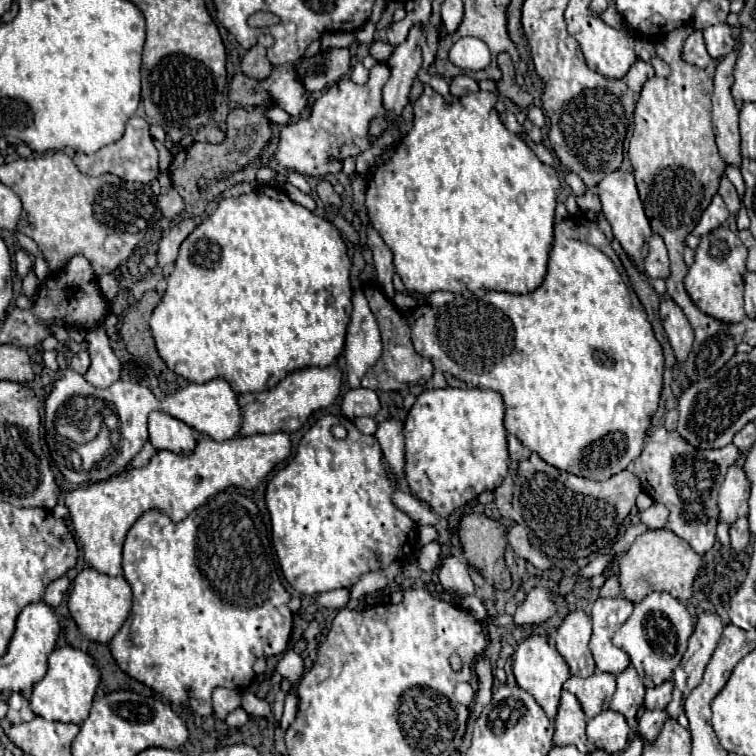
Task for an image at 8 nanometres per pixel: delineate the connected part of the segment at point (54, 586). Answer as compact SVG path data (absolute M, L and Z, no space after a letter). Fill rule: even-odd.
M63 575L63 577L55 579L55 581L47 587L43 601L45 601L47 605L51 605L51 607L57 607L57 605L61 603L61 599L63 599L65 591L69 589L69 585L71 585L71 581L69 581L69 577L67 577L67 575Z

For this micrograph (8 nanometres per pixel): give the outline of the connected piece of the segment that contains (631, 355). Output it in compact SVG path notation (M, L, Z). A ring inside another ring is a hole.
M567 217L554 227L553 249L549 253L549 271L543 281L543 285L527 295L511 295L511 293L497 293L497 291L483 291L483 293L469 293L465 291L463 295L457 295L457 299L445 307L433 307L433 305L419 305L411 313L411 337L413 337L413 347L415 351L429 359L435 369L441 369L443 373L451 373L453 377L471 383L473 387L483 387L483 389L493 389L503 395L505 401L505 427L509 433L513 433L525 447L535 451L543 461L549 465L569 471L573 475L581 475L593 481L605 481L611 475L623 471L629 467L631 461L635 461L641 455L643 449L643 439L645 433L651 425L651 415L657 411L661 389L663 389L663 349L659 341L655 339L653 327L647 319L645 307L641 305L639 297L625 285L621 273L617 271L615 263L609 257L617 257L615 251L611 249L611 243L599 229L599 225L591 219L585 217ZM499 309L503 315L509 317L511 323L499 321Z

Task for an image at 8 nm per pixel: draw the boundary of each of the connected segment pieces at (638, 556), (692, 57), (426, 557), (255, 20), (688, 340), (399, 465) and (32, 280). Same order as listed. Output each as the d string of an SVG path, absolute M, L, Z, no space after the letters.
M647 529L643 535L639 535L631 549L619 555L619 583L621 591L627 599L633 603L639 603L645 595L653 591L667 591L679 601L687 601L693 595L693 581L697 571L703 565L703 559L699 553L691 549L687 541L677 537L669 529Z
M693 31L683 47L683 59L691 65L697 65L701 69L707 67L707 63L711 61L707 49L705 49L705 41L703 41L703 33L701 31Z
M437 541L425 545L419 549L419 555L417 555L417 561L419 561L419 567L423 571L435 571L439 561L441 561L441 545Z
M257 12L249 17L248 24L254 28L264 28L277 24L280 21L279 17L269 12Z
M667 295L661 299L661 321L663 321L667 339L673 347L677 361L685 363L687 353L689 353L691 343L693 343L693 329L687 321L685 313L681 311L681 307Z
M397 417L385 419L379 423L375 437L383 449L387 465L395 475L403 475L403 421Z
M29 271L27 275L25 275L25 279L23 279L23 293L33 301L33 297L35 297L35 293L37 293L37 287L39 287L39 279L35 277L35 273L33 271Z

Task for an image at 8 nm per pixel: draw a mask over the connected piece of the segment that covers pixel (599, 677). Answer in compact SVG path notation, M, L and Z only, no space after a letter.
M595 671L591 677L571 677L565 681L563 689L571 691L583 705L585 715L591 719L603 709L607 709L615 693L615 675Z

